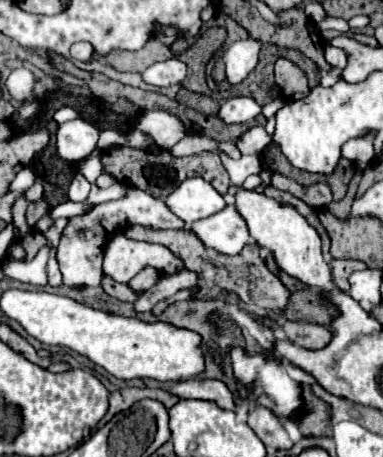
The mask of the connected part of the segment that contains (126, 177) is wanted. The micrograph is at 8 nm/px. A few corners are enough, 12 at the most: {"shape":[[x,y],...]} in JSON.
{"shape":[[110,147],[102,171],[156,199],[200,175],[218,193],[228,173],[218,153]]}

